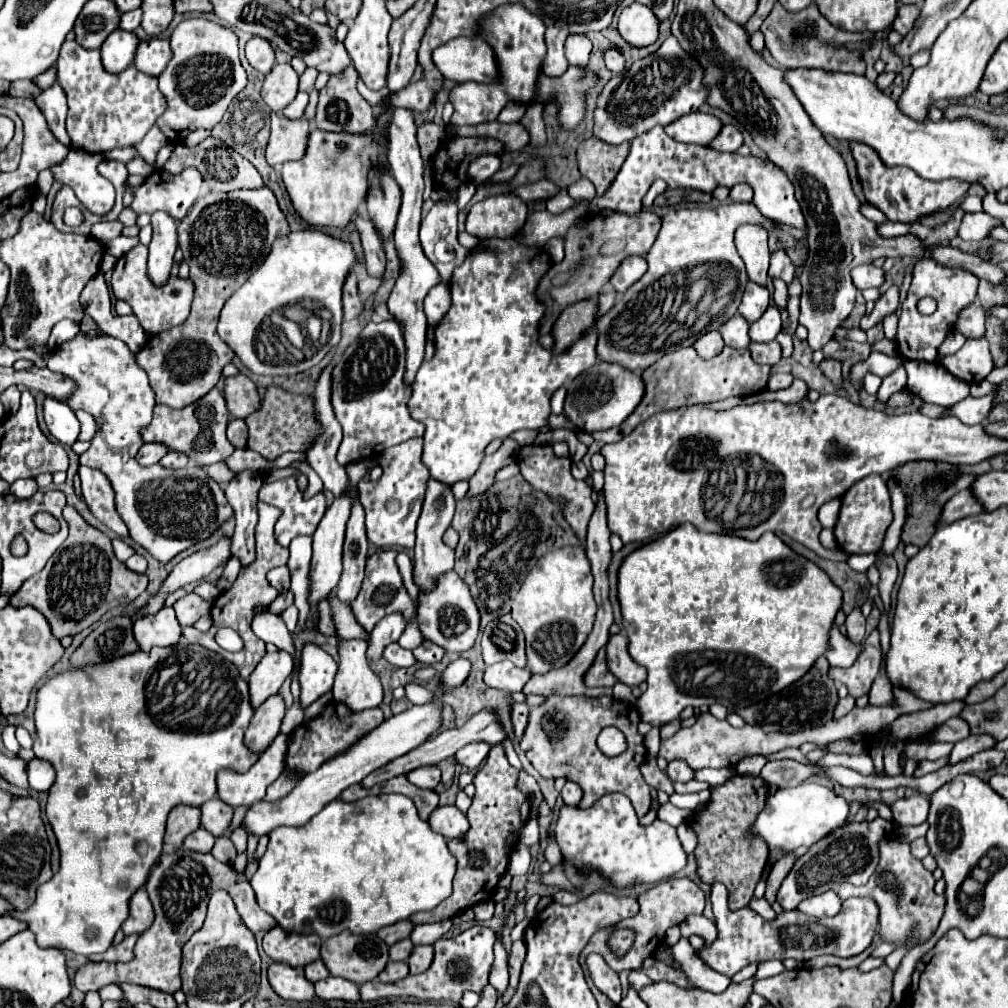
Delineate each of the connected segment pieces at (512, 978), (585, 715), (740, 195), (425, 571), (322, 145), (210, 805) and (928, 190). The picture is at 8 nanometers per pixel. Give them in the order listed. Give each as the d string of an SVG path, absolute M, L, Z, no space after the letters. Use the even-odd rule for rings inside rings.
M517 940L517 942L513 942L511 954L509 954L509 986L513 986L513 988L517 988L517 984L519 984L523 960L525 960L525 942Z
M549 696L543 706L531 708L529 726L525 730L525 736L521 738L521 750L541 776L565 776L567 780L579 782L583 788L581 808L589 808L593 802L609 792L619 792L631 800L639 816L639 824L645 826L655 820L655 814L649 814L649 810L655 810L659 804L655 790L647 786L639 772L639 766L645 762L643 736L637 732L637 724L641 722L641 718L633 706L631 724L629 712L631 706L617 702L611 696ZM605 726L615 726L625 734L627 750L623 754L609 758L597 748L597 736Z
M737 184L730 189L729 197L733 202L751 202L753 200L753 192L751 186L747 184Z
M429 478L427 480L427 492L425 492L425 502L423 502L423 512L417 522L417 544L415 544L415 560L413 560L413 576L415 584L421 590L429 590L437 576L453 568L455 560L455 550L443 544L443 534L451 526L451 518L455 512L455 498L451 492L449 484L443 484L439 480Z
M381 112L375 126L375 140L371 136L347 134L347 132L323 132L313 130L307 140L305 156L297 162L283 164L283 182L291 196L291 202L299 216L311 226L333 226L345 228L355 216L359 204L363 204L367 196L367 172L371 164L381 160L381 152L385 152L385 122L389 120L389 112Z
M217 796L201 806L201 826L215 838L229 828L231 818L233 818L233 808L223 800L219 800Z
M851 142L849 146L851 146L851 154L855 158L855 164L857 164L857 176L859 176L859 182L861 182L867 202L871 206L879 208L887 216L889 222L915 224L923 216L929 216L935 212L945 212L951 204L961 200L971 186L963 180L941 180L941 182L923 180L921 176L915 176L915 172L911 172L911 168L885 166L879 160L879 154L873 148L869 148L867 144Z

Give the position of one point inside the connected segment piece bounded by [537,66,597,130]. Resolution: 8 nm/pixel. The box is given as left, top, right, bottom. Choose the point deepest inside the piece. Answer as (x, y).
(571, 87)

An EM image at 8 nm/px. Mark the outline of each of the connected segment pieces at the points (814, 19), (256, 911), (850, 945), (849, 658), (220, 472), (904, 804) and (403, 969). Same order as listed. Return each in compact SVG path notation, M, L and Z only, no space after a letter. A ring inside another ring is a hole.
M779 2L773 6L771 14L763 20L761 24L761 32L765 36L765 46L767 50L771 52L771 56L779 62L779 66L783 70L787 68L823 68L823 70L831 70L831 72L847 72L847 70L863 70L863 60L859 60L861 52L857 50L845 50L843 44L847 42L861 42L867 38L867 34L851 34L851 32L845 32L845 30L839 30L835 28L831 22L827 22L823 18L823 14L819 12L819 8L815 4L809 4L805 10L799 10L799 12L787 12ZM847 54L853 54L857 56L857 60L847 60Z
M177 850L173 854L161 854L159 862L151 868L151 874L145 882L145 890L149 894L149 900L153 904L155 910L155 922L151 924L151 928L147 932L141 934L141 938L135 944L135 958L131 962L87 962L83 964L77 974L75 974L75 986L81 992L99 992L103 986L107 984L137 984L137 986L147 986L147 988L155 988L161 992L169 992L175 994L181 988L181 950L185 946L185 942L203 926L205 922L205 914L207 914L207 902L211 898L213 892L217 890L225 890L229 892L229 896L233 898L241 918L245 920L245 926L255 934L255 932L267 932L273 926L277 926L275 918L271 918L267 912L263 912L255 900L255 892L251 888L251 884L245 880L245 874L237 874L231 866L221 864L219 860L215 860L211 854L201 854L201 852L193 852L193 850Z
M715 882L711 886L711 904L713 904L719 936L709 946L695 950L695 954L711 970L721 972L729 978L751 962L785 960L785 958L807 962L823 954L835 954L841 958L857 956L873 942L879 922L879 906L875 906L871 898L849 898L843 902L841 912L831 918L811 918L799 910L791 910L791 912L777 914L773 920L763 920L751 908L731 912L727 906L727 888L721 882Z
M841 609L835 618L834 626L831 629L831 650L825 654L829 664L835 668L849 668L857 656L861 654L861 644L853 644L849 638L841 634L839 627L843 625L846 615Z
M218 462L207 466L208 476L221 485L229 483L236 475L235 472L229 470L224 462Z
M915 794L915 796L907 796L897 800L891 806L893 818L895 822L899 822L901 826L915 826L927 820L927 812L929 812L929 798Z
M389 962L385 966L385 970L379 974L381 982L397 982L401 978L405 978L409 974L409 966L407 962Z

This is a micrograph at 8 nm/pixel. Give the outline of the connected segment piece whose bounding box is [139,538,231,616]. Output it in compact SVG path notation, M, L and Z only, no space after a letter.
M223 538L217 546L213 546L209 550L203 550L203 552L197 552L197 554L185 558L183 562L179 562L173 568L173 572L169 574L169 578L165 580L161 592L155 598L151 598L149 606L143 608L139 612L139 616L155 614L157 610L161 610L161 606L163 606L163 602L165 602L165 598L167 598L169 592L179 590L181 586L185 586L189 582L201 582L213 568L217 568L219 564L223 564L225 560L229 560L231 558L229 544L231 544L231 540Z

